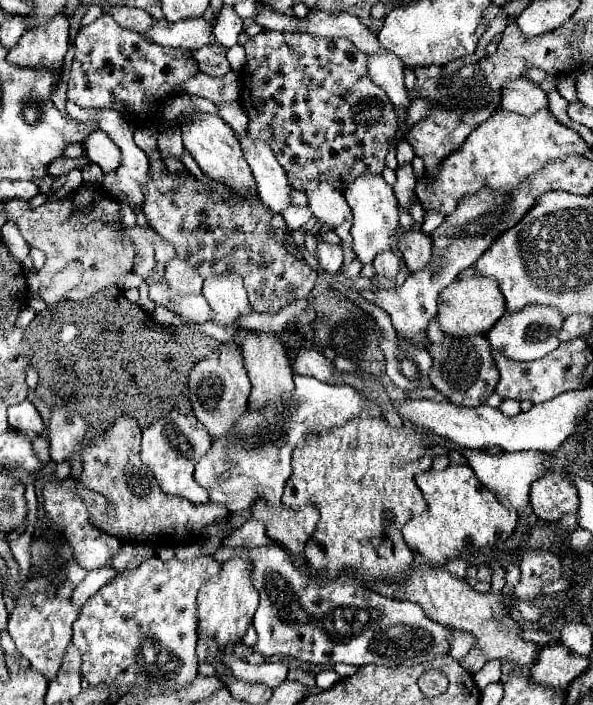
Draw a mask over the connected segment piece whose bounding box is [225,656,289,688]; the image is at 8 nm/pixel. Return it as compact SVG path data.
M231 656L225 660L225 664L241 680L259 682L259 684L265 684L269 688L277 688L287 678L287 672L289 672L289 666L285 662L265 662L265 664L253 666L253 664L247 664L247 662Z

